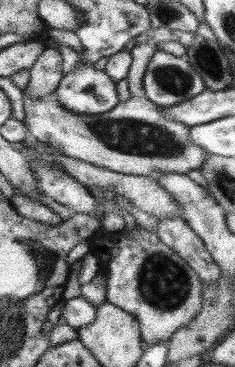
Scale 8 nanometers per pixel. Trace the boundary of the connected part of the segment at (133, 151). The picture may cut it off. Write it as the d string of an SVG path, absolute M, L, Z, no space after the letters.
M139 43L130 51L132 64L128 71L130 97L112 110L99 115L79 115L65 109L52 91L45 97L30 97L23 91L25 120L29 136L51 145L67 157L125 175L155 177L157 173L185 173L202 168L209 154L191 138L189 126L166 118L162 109L147 99L143 76L156 50L155 43Z

